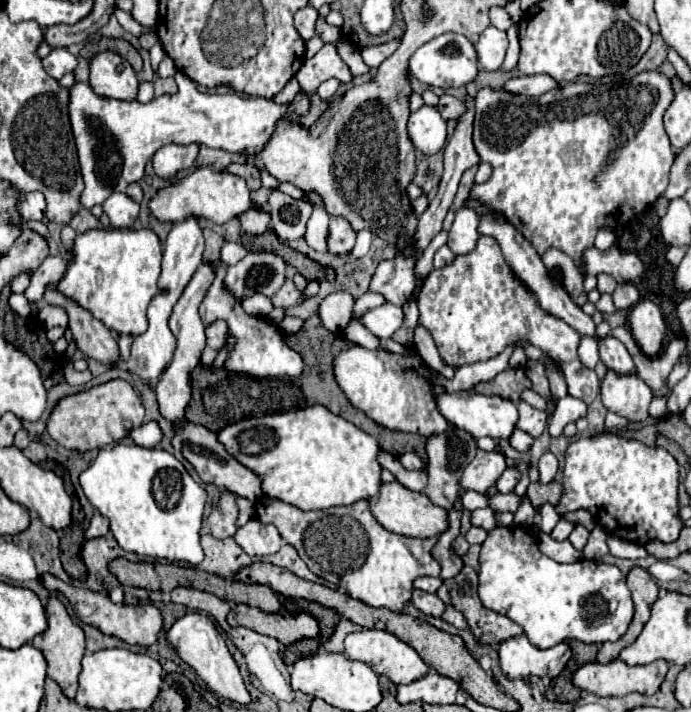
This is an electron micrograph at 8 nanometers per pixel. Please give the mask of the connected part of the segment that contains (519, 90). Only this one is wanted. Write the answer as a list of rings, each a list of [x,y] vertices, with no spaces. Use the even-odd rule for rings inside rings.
[[[533,74],[533,76],[519,76],[519,78],[511,78],[503,90],[513,92],[513,94],[525,94],[525,96],[541,96],[549,90],[555,90],[559,84],[555,82],[555,78],[547,76],[547,74]]]

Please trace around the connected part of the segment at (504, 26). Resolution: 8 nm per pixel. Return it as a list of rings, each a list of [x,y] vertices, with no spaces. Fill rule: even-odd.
[[[491,8],[489,16],[491,16],[491,24],[499,30],[509,30],[511,26],[515,26],[513,18],[507,14],[505,8]]]

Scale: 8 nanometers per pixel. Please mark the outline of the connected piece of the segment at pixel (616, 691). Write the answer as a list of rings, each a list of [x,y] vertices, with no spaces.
[[[615,658],[609,664],[601,664],[601,662],[589,662],[583,664],[575,674],[573,674],[573,684],[593,692],[597,696],[625,696],[629,692],[641,692],[641,694],[655,694],[663,682],[667,674],[667,662],[659,660],[659,662],[651,662],[647,666],[627,666],[627,662]]]

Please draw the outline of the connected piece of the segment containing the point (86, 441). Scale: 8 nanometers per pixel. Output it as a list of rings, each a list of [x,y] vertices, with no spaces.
[[[115,378],[105,384],[93,386],[91,390],[83,390],[61,398],[47,418],[47,432],[55,442],[69,450],[89,452],[111,442],[119,442],[129,434],[131,428],[143,424],[143,416],[145,408],[139,394],[127,380]]]

